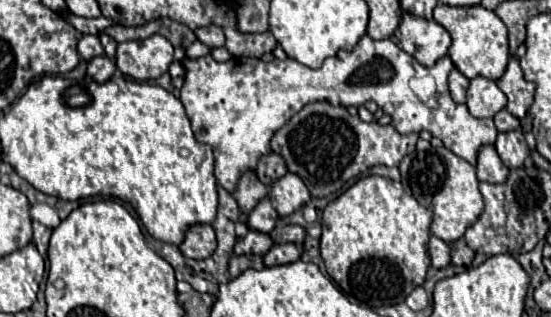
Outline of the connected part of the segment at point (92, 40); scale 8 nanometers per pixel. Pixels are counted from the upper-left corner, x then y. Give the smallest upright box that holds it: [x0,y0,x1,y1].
[78,34,104,60]

